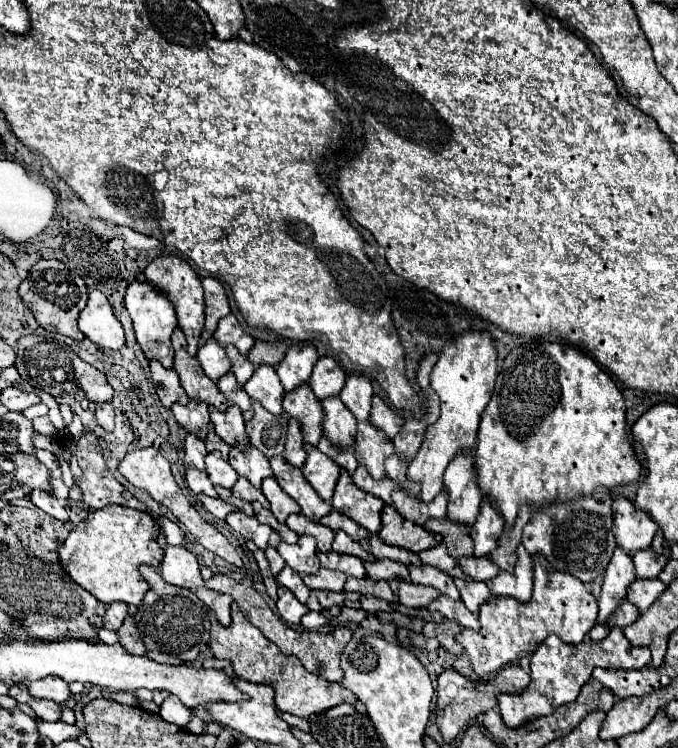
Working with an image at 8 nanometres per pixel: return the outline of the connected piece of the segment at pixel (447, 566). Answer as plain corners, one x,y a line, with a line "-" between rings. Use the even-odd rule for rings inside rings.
441,543
441,545
437,545
437,547
433,547
433,549
427,549
427,551
421,551
419,553
419,559
425,563
425,565
431,565
431,567
435,567
435,569
439,569
439,571
445,571
449,577
453,577
453,579
465,579
465,573
461,573
461,569
459,569
459,565
457,565
457,561
453,559
453,557
449,557
449,553
447,553
447,549
445,549
445,545

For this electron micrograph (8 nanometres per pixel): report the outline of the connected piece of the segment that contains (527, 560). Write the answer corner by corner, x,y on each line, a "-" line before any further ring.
525,547
519,549
519,561
515,573
499,573
491,583
491,593
495,597
513,597
521,603
529,603
531,587
533,587
533,563

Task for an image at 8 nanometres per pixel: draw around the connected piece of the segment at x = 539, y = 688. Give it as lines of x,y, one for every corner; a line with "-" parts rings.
611,629
611,633
599,643
585,639
579,645
567,645
557,635
549,635
545,639
545,643
541,643
537,653
533,653
533,657
531,657
531,683
529,683
527,691
499,697
501,717
509,729
519,729
521,725
525,725
529,721
551,715
561,705
571,703
579,695
581,687
585,683
589,683
595,667
635,671
635,669
647,667
649,661
651,661
649,649
629,647
621,629

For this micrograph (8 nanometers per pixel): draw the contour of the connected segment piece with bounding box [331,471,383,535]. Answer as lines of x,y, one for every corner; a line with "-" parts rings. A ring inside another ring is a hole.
341,471
341,475
339,475
331,505
335,511
353,519
357,525
367,529
371,535
375,535
381,529
383,501
357,489
357,485
353,485
349,473
345,473
345,471

